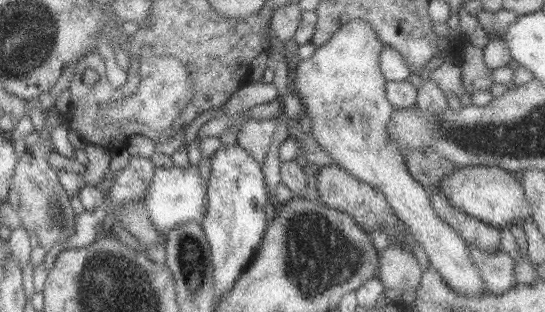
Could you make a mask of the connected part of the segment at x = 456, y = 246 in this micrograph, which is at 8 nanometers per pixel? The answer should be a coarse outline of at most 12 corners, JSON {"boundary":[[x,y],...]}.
{"boundary":[[366,21],[290,73],[330,163],[382,193],[451,289],[485,292],[462,237],[386,135]]}

